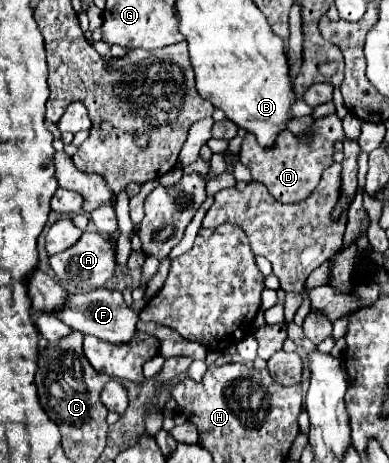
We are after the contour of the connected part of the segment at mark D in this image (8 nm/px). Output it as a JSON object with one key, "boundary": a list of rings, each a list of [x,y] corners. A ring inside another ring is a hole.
{"boundary":[[[329,114],[325,118],[319,118],[313,122],[313,126],[303,134],[295,136],[289,130],[281,130],[273,146],[259,146],[255,142],[255,136],[247,132],[241,144],[241,164],[251,170],[251,176],[255,182],[261,182],[267,186],[267,190],[283,202],[295,202],[307,198],[315,186],[319,184],[319,178],[323,170],[333,162],[333,142],[345,140],[341,120],[335,114]]]}

